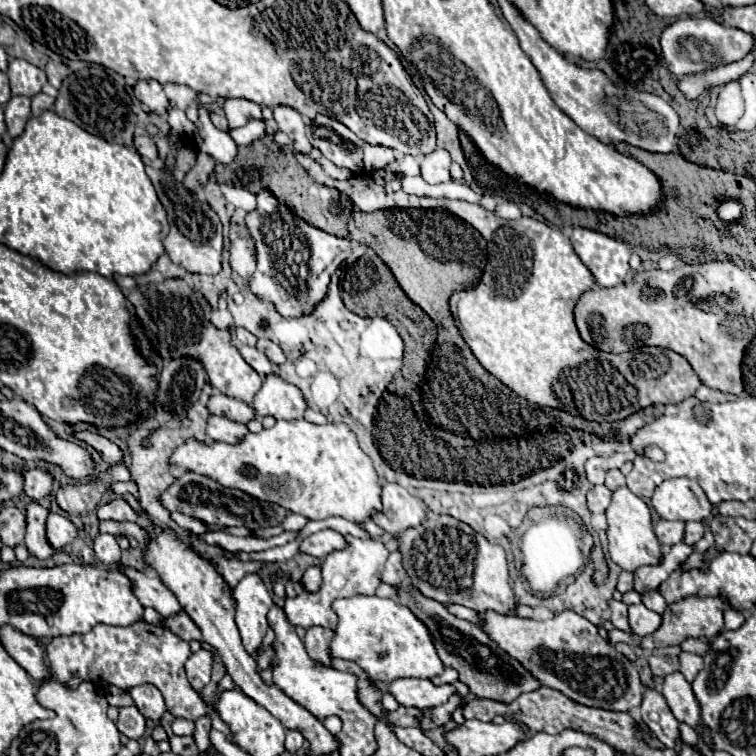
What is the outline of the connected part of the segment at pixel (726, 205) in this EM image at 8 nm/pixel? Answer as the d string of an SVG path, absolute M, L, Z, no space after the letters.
M722 198L718 200L718 208L716 208L716 216L724 226L734 226L740 222L740 218L744 216L746 206L744 202L736 200L736 198Z

